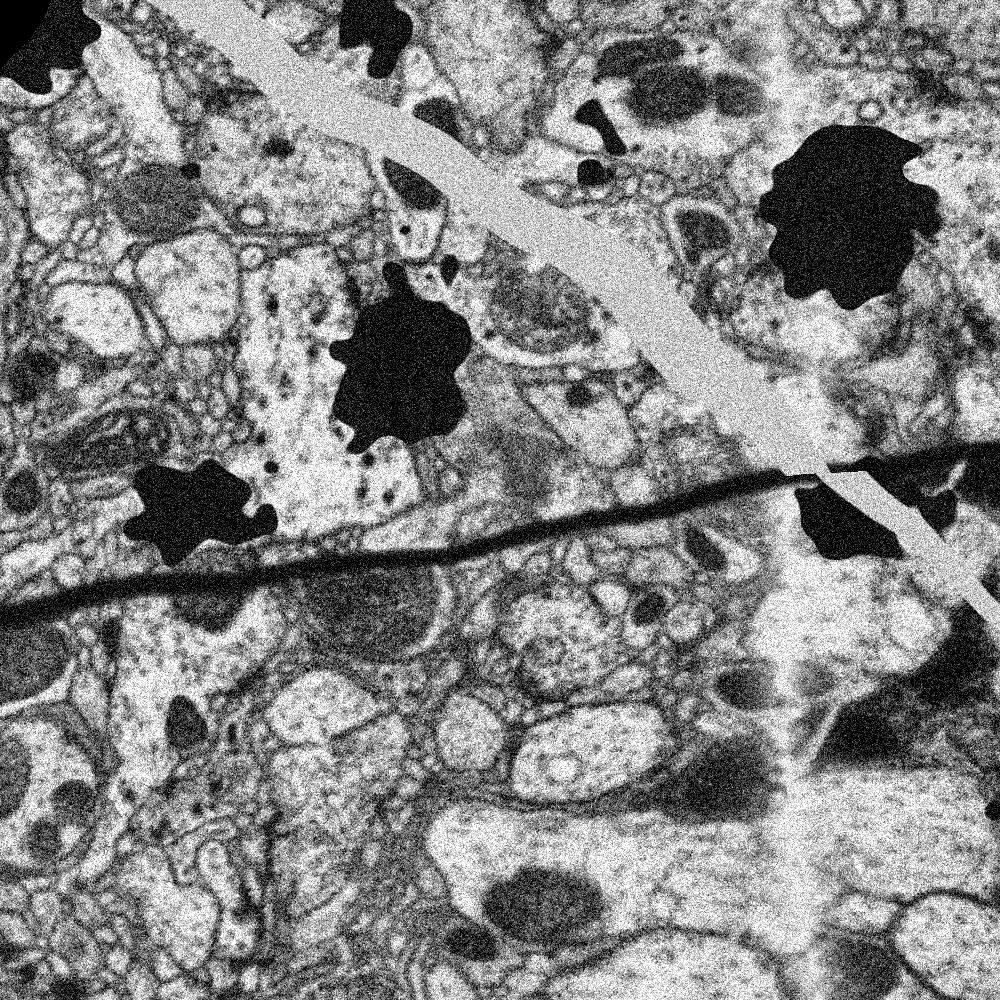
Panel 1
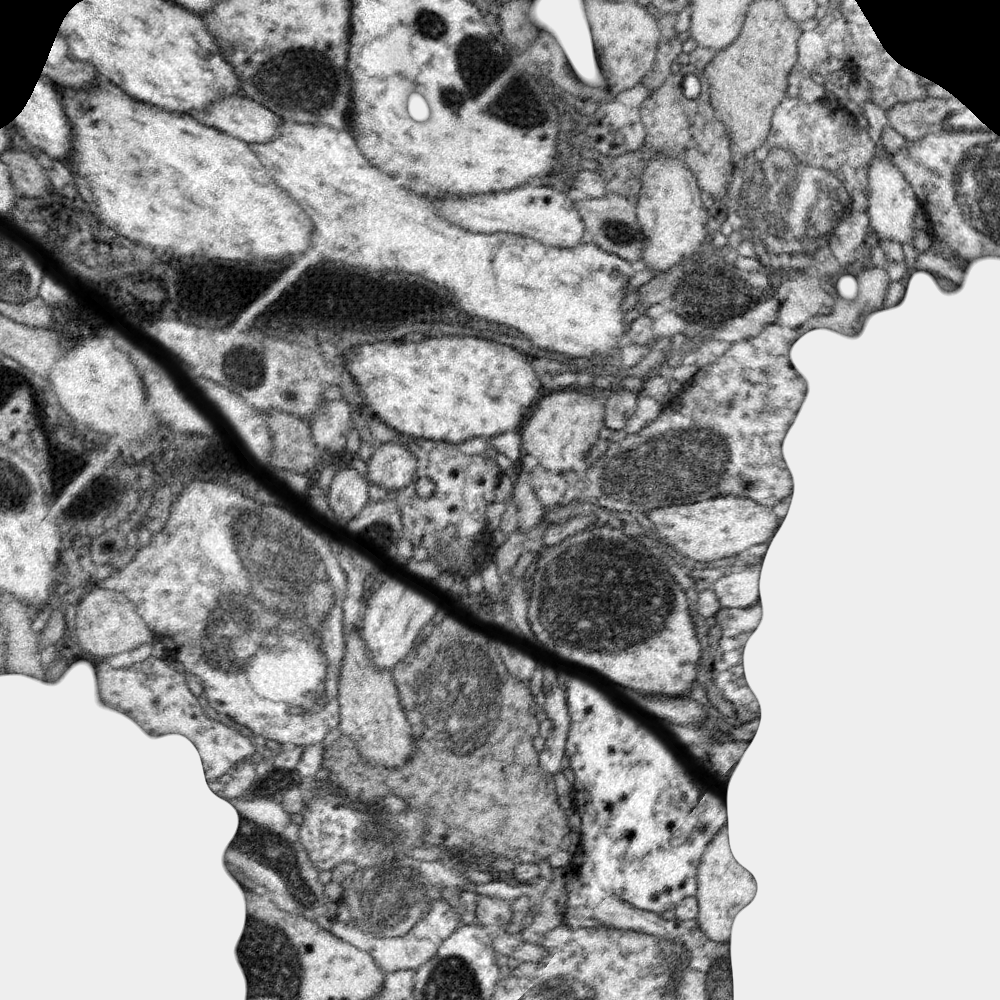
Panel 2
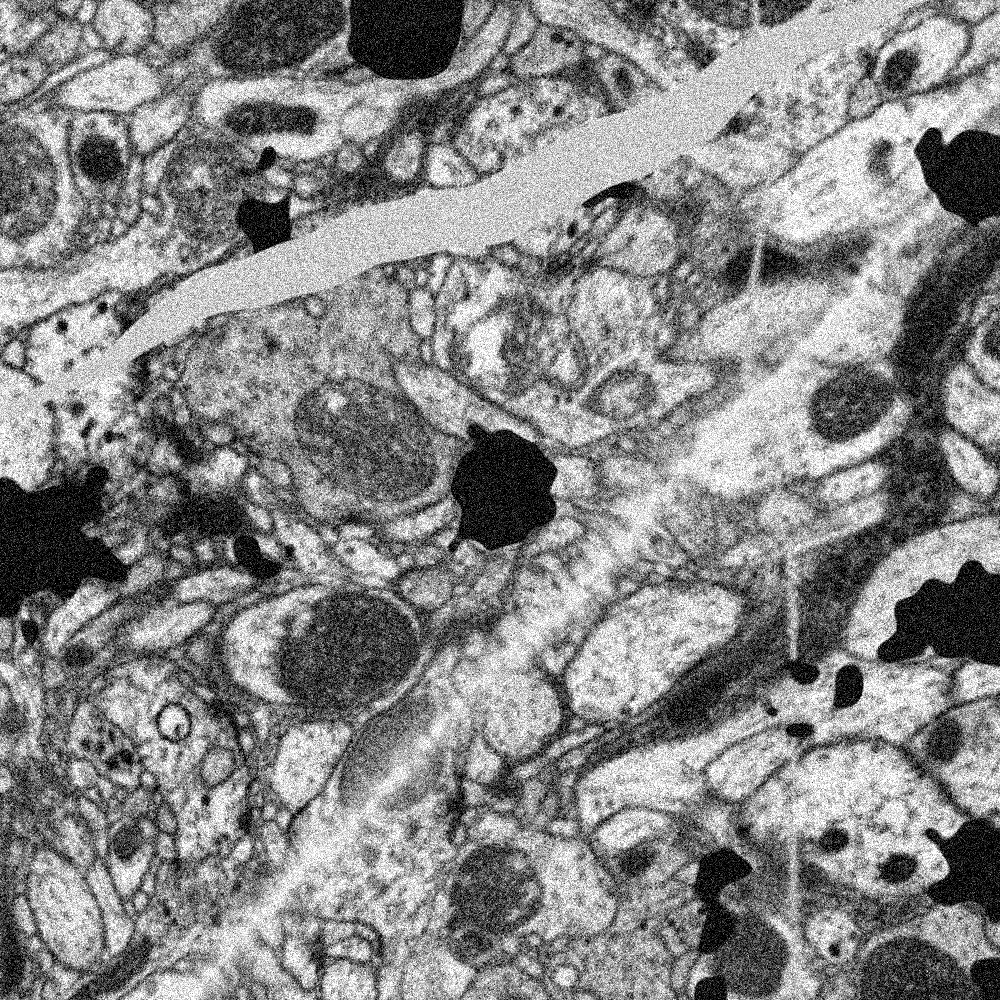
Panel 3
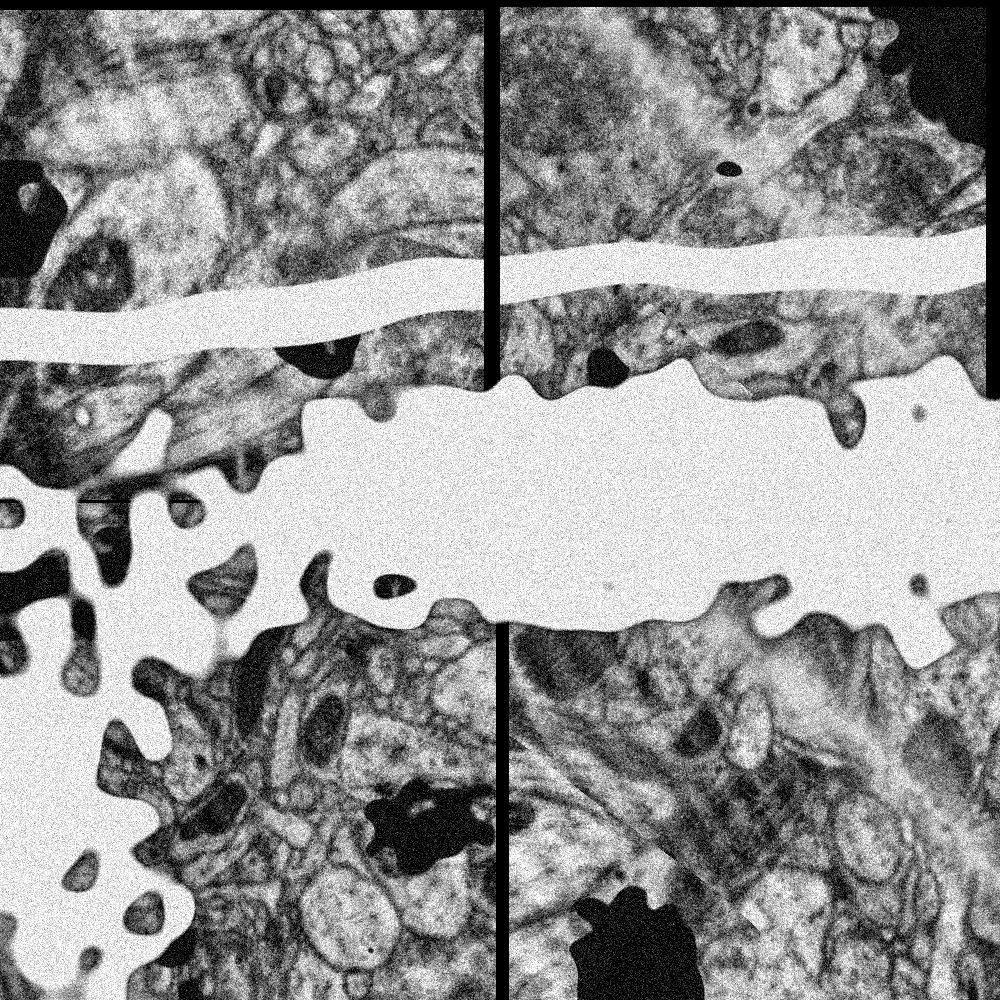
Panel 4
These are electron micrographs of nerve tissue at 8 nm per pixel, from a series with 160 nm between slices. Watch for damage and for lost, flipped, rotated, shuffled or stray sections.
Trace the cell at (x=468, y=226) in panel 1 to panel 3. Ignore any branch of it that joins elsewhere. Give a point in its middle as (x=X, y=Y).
(x=154, y=166)

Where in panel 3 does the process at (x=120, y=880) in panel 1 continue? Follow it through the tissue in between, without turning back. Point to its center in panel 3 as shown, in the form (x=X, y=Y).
(x=346, y=987)

